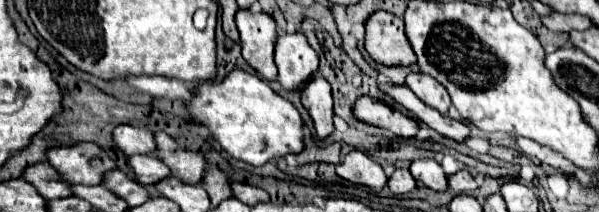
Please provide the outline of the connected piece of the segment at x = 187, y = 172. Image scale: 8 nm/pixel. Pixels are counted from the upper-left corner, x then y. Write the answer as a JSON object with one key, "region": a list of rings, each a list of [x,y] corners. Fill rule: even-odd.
{"region":[[[163,131],[155,133],[155,141],[157,141],[157,153],[155,155],[171,169],[171,173],[175,177],[181,177],[183,181],[187,181],[191,185],[203,181],[205,163],[207,163],[203,155],[201,155],[201,161],[199,161],[197,151],[181,149],[177,145],[177,141]]]}

